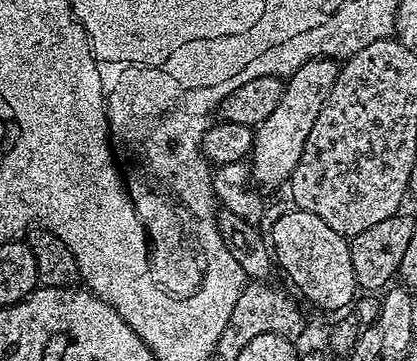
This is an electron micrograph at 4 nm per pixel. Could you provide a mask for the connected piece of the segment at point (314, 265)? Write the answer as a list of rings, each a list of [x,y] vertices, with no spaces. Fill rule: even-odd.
[[[290,209],[275,219],[269,233],[269,246],[273,252],[274,262],[291,278],[291,283],[312,303],[323,311],[339,311],[342,307],[350,308],[357,298],[359,286],[357,277],[353,277],[353,257],[350,242],[344,236],[333,233],[321,217],[313,213],[305,213],[298,209]]]

